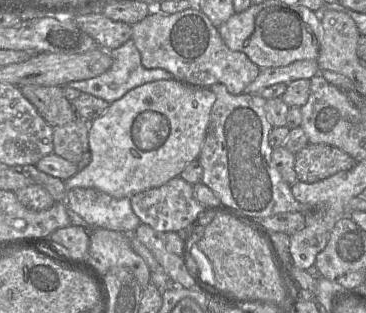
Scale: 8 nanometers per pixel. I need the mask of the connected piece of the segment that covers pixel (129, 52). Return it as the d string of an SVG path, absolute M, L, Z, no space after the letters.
M132 39L128 40L126 43L124 43L119 48L108 51L108 53L109 53L110 57L112 58L112 65L106 72L104 72L103 74L101 74L97 77L87 79L87 80L73 81L73 82L70 82L67 85L61 86L61 87L72 87L74 89L79 90L81 93L91 94L93 96L96 96L98 98L101 98L101 99L107 101L109 104L111 104L114 101L122 98L128 91L130 91L138 86L141 86L143 84L158 81L158 80L174 79L173 75L164 69L147 69L147 68L145 68L141 62L140 52L138 51L138 49L135 46Z

